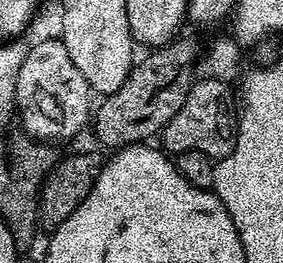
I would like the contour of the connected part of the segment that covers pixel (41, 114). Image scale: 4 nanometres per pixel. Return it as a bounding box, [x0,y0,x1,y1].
[16,39,94,143]

